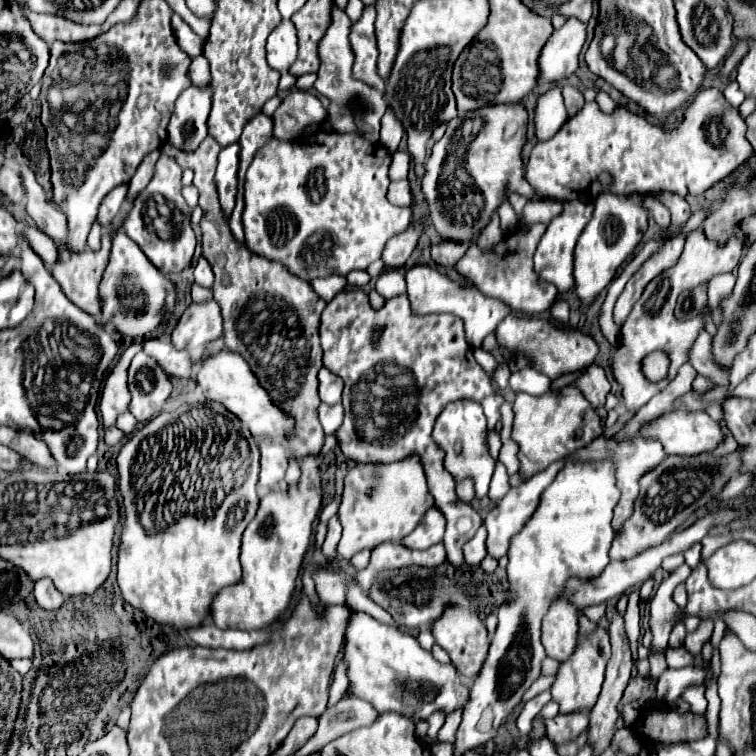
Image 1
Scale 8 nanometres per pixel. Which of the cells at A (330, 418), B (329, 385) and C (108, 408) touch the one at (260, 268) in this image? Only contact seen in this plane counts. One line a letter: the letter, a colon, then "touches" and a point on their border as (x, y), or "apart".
A: touches (319, 419)
B: touches (318, 385)
C: apart

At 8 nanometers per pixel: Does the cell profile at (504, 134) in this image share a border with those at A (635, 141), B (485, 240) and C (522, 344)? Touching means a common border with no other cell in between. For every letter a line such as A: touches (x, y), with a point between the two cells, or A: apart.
A: touches (528, 182)
B: touches (489, 220)
C: apart

